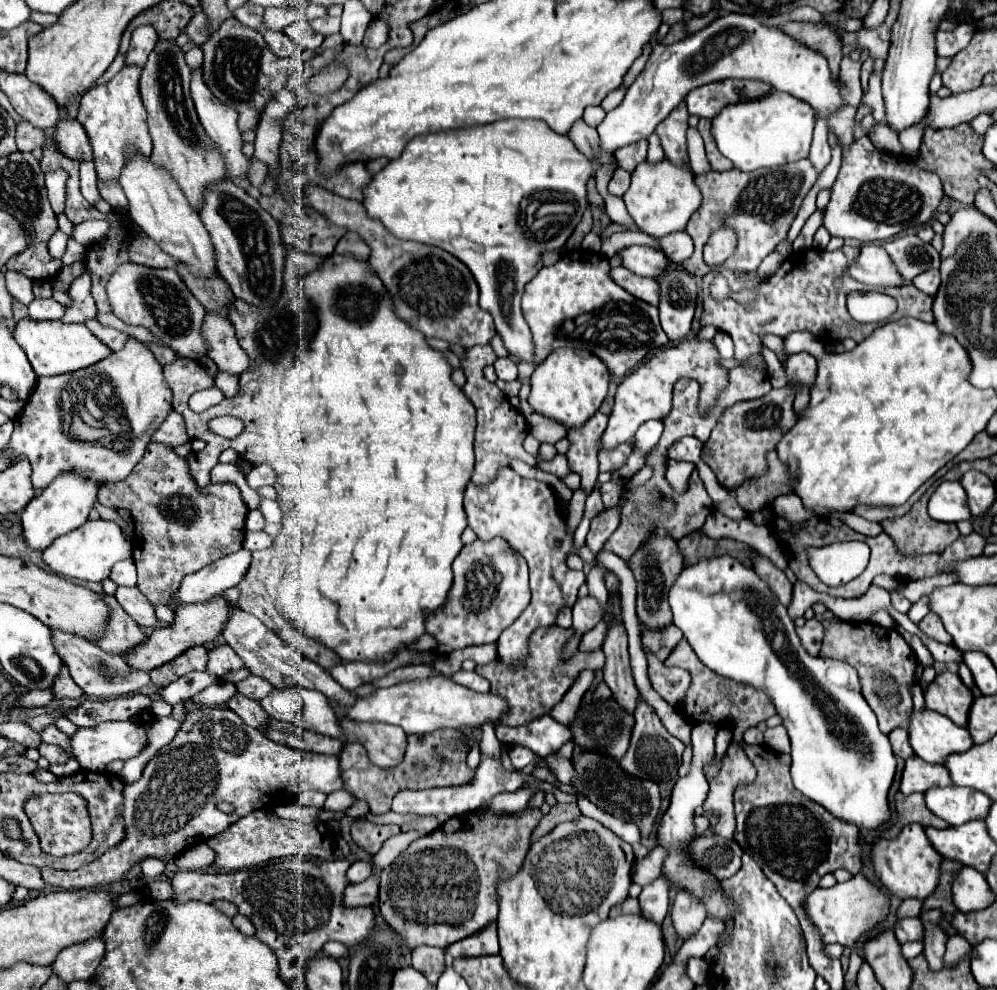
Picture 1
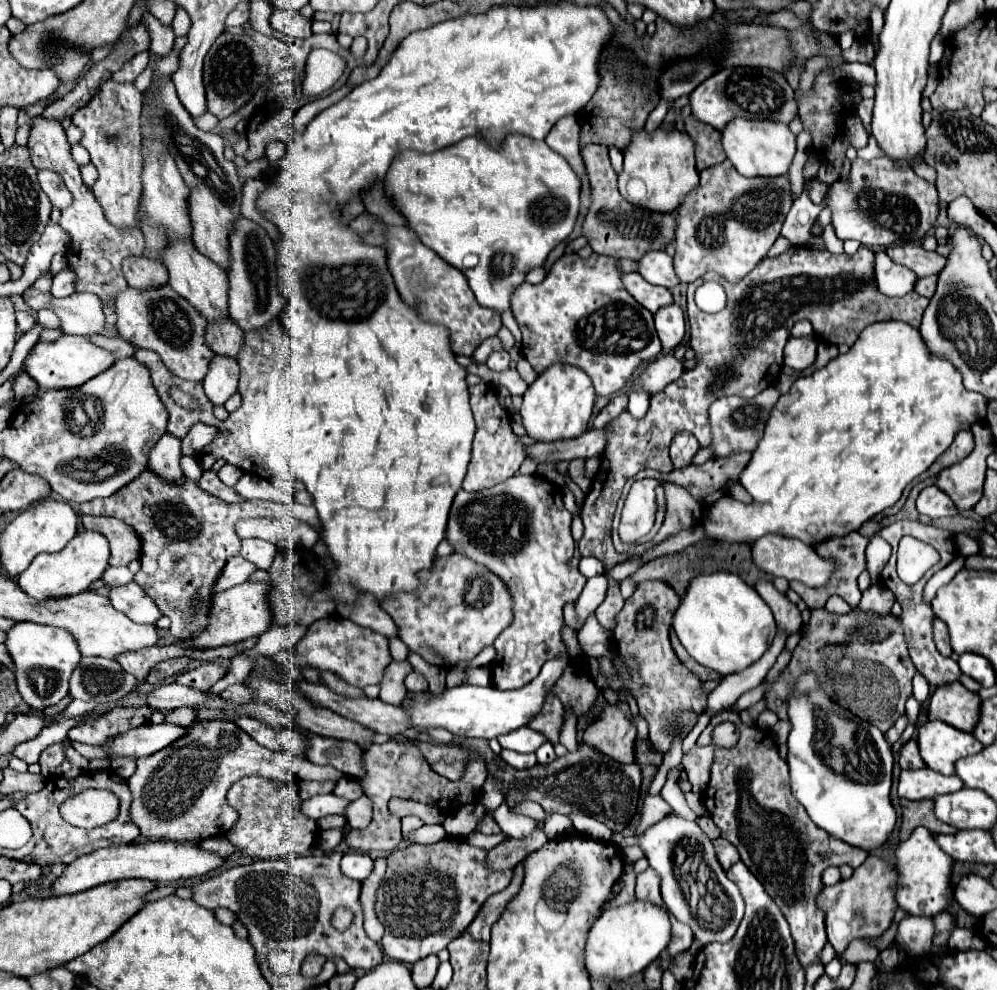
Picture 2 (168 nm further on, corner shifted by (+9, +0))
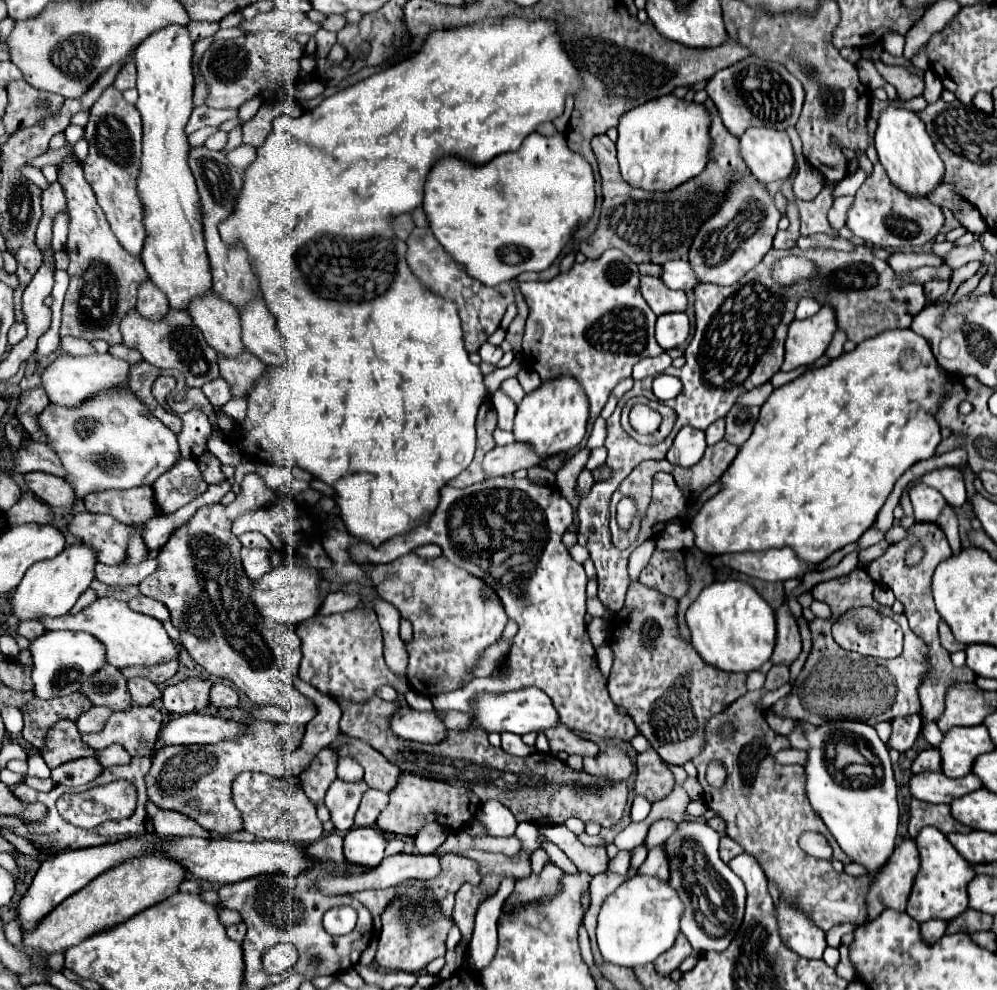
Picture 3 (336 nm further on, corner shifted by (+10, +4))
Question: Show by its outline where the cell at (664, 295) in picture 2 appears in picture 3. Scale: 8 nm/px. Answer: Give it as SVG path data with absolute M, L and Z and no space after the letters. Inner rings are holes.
M640 276L640 290L656 316L670 312L686 312L688 298L682 290L670 290L660 278Z

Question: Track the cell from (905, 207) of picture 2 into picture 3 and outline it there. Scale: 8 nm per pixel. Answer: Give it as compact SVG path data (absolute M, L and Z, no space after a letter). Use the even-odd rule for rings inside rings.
M882 164L874 166L874 172L856 192L856 200L848 210L848 228L854 236L862 238L868 244L880 248L904 248L904 246L924 246L940 232L944 224L944 214L938 206L934 206L928 198L914 200L906 198L894 186L890 186L890 178L886 176Z

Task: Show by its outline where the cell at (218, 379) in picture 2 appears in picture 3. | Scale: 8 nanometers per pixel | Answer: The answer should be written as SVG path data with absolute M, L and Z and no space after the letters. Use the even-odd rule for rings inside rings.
M222 378L212 380L210 384L202 386L202 392L206 394L206 398L210 400L210 404L212 404L214 408L222 408L222 406L232 398L232 396L230 396L230 384L228 384L226 380L222 380Z

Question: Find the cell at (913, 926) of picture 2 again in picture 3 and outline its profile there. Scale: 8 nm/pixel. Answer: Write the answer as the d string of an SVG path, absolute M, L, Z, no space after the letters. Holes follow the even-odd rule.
M928 920L920 926L922 928L922 938L928 944L934 944L936 940L940 940L946 934L946 926L948 926L948 922L944 922L944 920Z

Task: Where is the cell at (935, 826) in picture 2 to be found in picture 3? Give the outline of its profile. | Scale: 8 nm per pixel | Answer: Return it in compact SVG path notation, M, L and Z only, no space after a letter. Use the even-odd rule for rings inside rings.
M912 800L910 804L910 822L908 822L908 832L910 838L916 838L918 832L924 826L936 826L940 832L950 834L950 832L968 832L970 828L954 820L950 806L944 804L926 804L922 800Z

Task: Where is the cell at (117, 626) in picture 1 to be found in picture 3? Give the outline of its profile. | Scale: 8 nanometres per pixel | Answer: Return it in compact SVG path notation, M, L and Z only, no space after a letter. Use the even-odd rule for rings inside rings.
M132 678L132 680L128 680L128 690L132 694L132 704L134 706L150 706L156 700L160 700L160 696L162 696L158 686L152 684L146 678Z

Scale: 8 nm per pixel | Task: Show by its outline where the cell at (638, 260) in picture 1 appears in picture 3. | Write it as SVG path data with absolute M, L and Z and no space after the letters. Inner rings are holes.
M672 260L670 264L664 264L662 268L664 268L662 282L668 284L668 288L672 288L672 290L688 292L700 284L698 276L694 274L692 266L686 260Z

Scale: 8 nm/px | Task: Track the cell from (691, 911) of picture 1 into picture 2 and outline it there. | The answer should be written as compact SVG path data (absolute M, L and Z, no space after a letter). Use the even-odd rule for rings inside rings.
M671 914L669 920L671 920L671 942L669 942L667 950L669 950L671 956L675 956L679 952L685 952L691 946L693 932L691 932L691 928L687 924L679 922L673 914Z

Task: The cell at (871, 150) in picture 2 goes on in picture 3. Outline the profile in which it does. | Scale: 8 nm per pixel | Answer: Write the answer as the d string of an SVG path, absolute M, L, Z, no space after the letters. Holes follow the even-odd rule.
M860 168L858 172L854 172L854 174L848 174L848 176L836 186L834 196L838 198L838 196L844 196L844 194L856 194L856 190L862 186L864 180L866 180L866 174L864 174L862 168Z

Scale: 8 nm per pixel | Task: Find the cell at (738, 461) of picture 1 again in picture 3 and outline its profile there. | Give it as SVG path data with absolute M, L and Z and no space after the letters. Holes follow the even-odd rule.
M732 406L732 410L726 416L726 436L724 440L736 446L742 446L744 440L752 434L752 428L758 420L758 406Z

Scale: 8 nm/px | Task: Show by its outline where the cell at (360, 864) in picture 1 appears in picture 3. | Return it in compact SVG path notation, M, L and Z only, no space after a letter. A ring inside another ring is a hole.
M376 826L352 828L344 836L344 856L348 862L374 868L382 862L386 844L388 840L384 830Z

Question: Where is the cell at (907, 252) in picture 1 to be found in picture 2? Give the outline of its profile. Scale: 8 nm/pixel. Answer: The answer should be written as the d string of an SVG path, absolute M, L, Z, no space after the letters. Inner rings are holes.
M891 244L887 246L885 252L895 264L907 266L917 276L939 274L945 264L945 258L939 256L937 252L927 252L921 246L913 246L913 244Z

